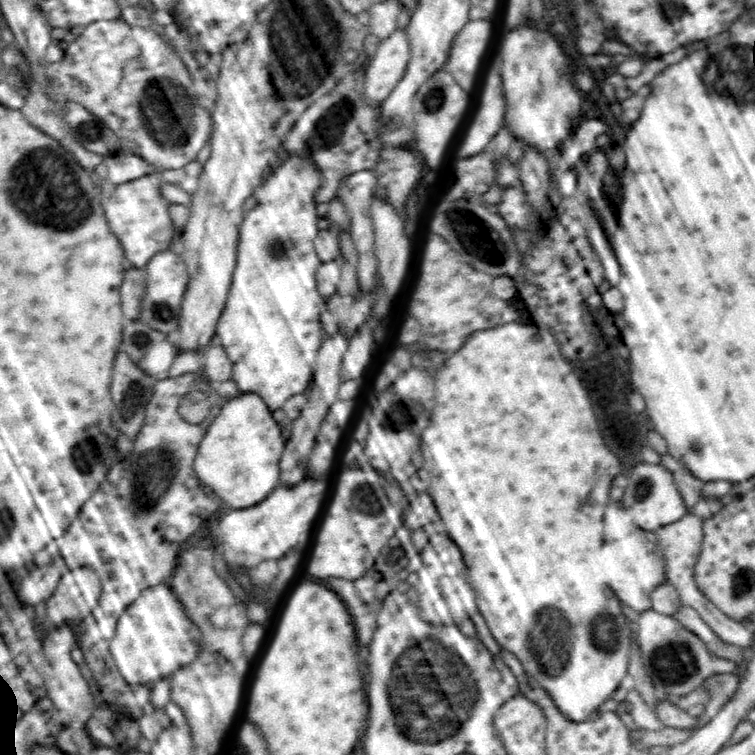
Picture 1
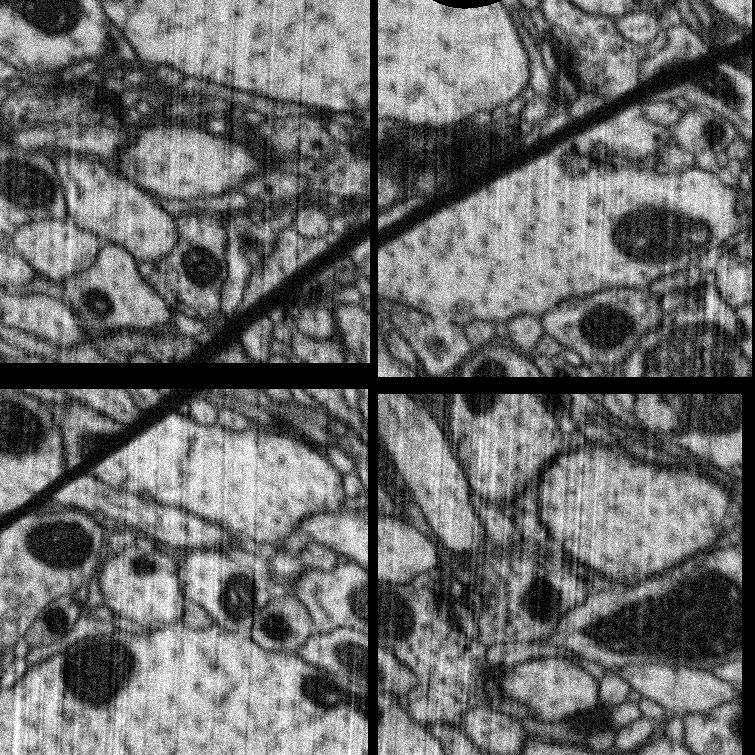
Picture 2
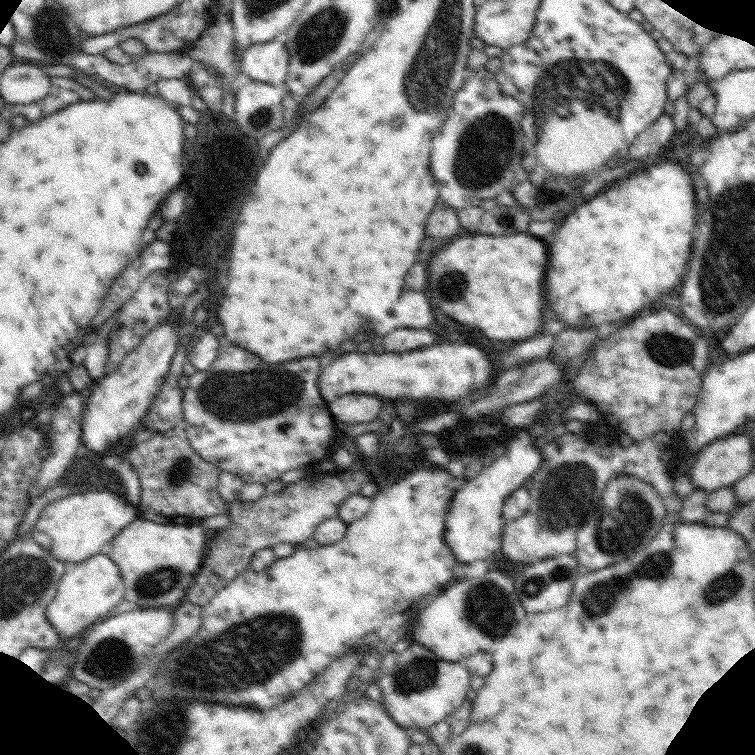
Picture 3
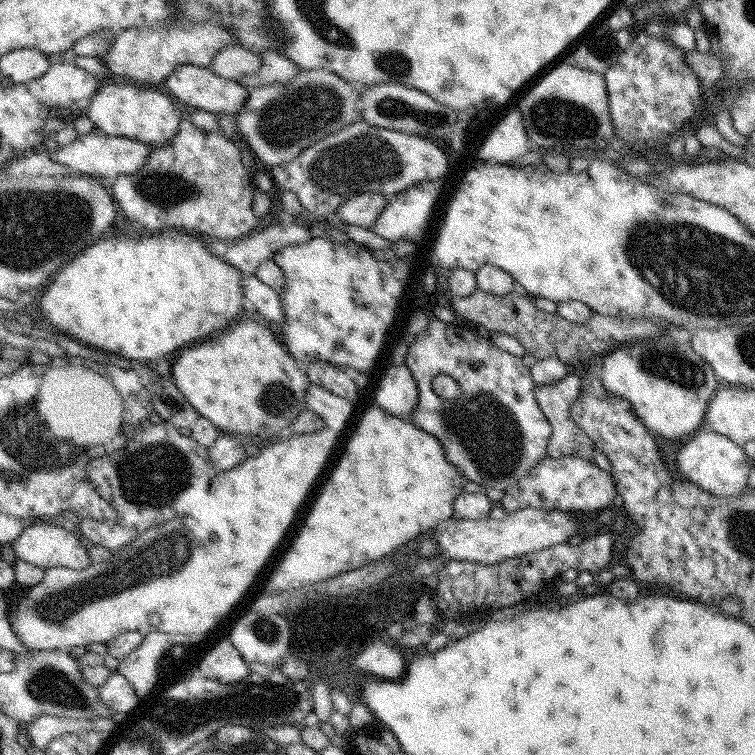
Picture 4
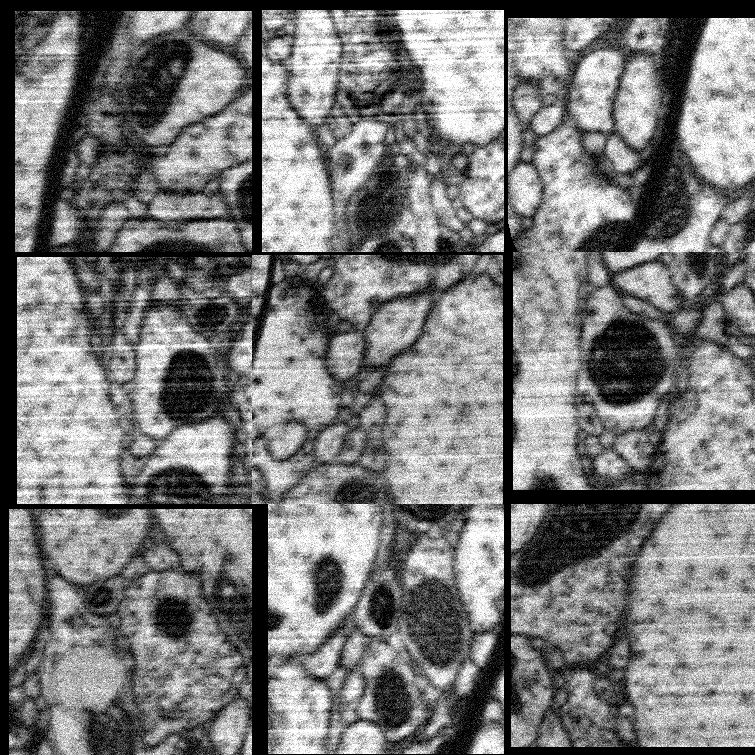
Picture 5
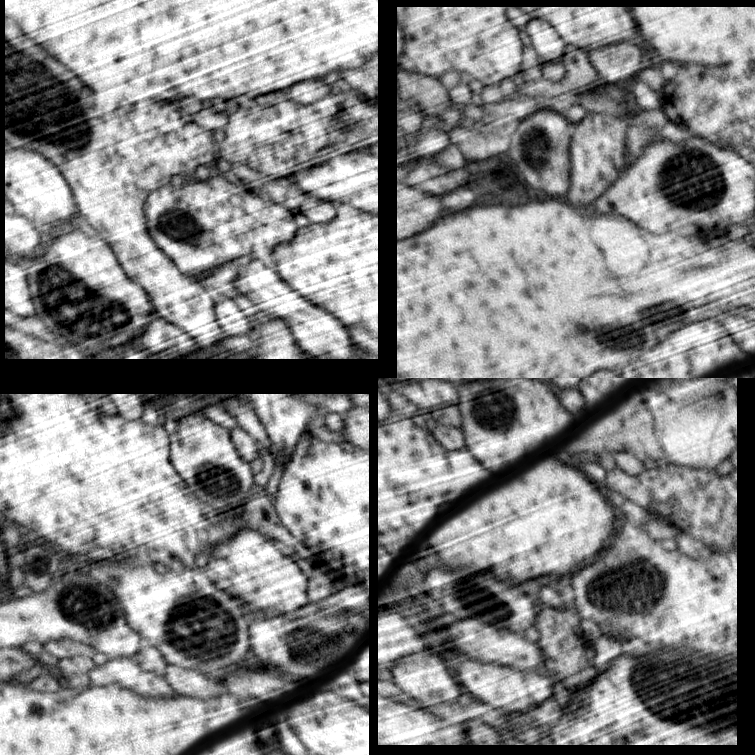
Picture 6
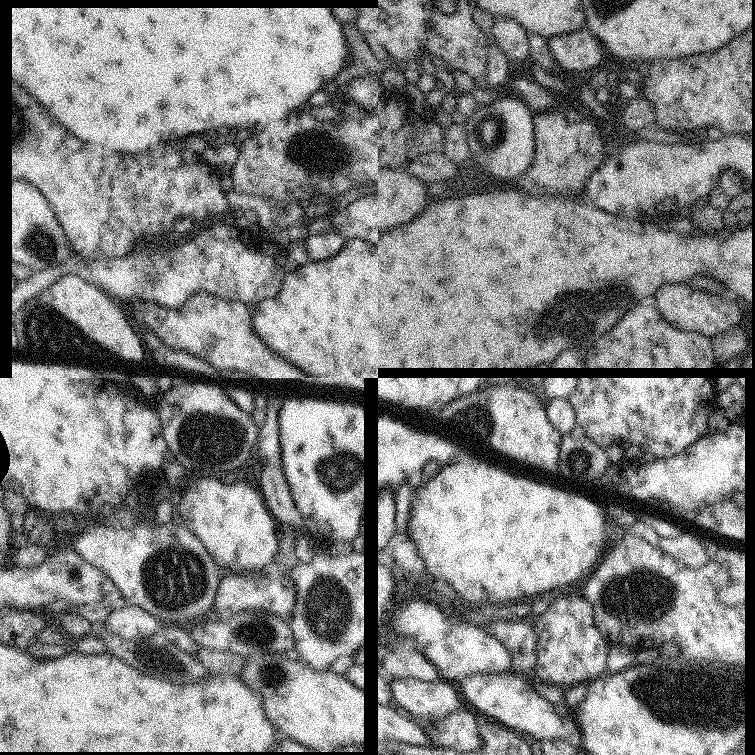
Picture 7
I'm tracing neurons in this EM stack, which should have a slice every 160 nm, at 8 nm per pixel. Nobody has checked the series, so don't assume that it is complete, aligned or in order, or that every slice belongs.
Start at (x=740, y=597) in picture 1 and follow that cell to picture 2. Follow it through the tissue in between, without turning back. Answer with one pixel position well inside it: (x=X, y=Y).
(x=590, y=48)

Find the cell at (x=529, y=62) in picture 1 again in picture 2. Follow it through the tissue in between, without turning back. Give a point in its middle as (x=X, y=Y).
(x=171, y=163)

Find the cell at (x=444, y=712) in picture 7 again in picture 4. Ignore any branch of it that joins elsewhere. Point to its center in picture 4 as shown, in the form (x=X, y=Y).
(x=200, y=88)

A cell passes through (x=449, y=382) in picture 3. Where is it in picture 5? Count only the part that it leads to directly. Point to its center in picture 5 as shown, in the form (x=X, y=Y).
(x=395, y=325)

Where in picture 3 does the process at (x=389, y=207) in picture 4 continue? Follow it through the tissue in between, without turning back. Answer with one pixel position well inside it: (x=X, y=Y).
(x=473, y=528)

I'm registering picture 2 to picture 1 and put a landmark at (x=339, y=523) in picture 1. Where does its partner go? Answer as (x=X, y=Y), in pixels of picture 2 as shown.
(x=506, y=432)

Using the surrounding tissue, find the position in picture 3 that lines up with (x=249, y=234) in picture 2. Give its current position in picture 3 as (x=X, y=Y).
(x=182, y=408)

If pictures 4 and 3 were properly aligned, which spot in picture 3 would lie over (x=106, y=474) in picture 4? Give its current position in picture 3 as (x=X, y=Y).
(x=521, y=118)

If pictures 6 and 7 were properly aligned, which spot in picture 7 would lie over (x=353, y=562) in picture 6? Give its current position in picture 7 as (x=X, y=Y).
(x=342, y=509)

